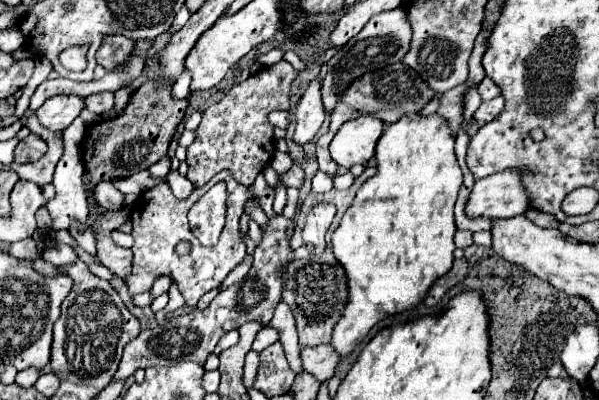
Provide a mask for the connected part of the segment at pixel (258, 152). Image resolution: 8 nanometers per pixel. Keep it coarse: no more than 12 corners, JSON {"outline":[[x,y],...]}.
{"outline":[[288,61],[262,67],[202,113],[188,179],[230,169],[252,185],[288,109]]}

